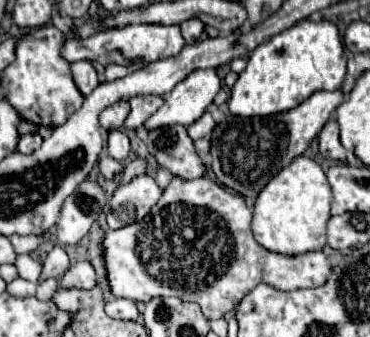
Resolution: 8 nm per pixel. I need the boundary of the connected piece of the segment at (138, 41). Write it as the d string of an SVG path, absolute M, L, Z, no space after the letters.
M128 25L124 29L110 29L110 31L100 31L92 37L86 39L66 39L62 55L66 61L74 63L80 59L88 59L88 61L98 61L100 55L106 55L110 51L120 51L124 55L126 61L140 61L140 63L152 63L158 59L166 59L166 57L174 57L182 51L184 47L184 39L180 33L178 25Z

